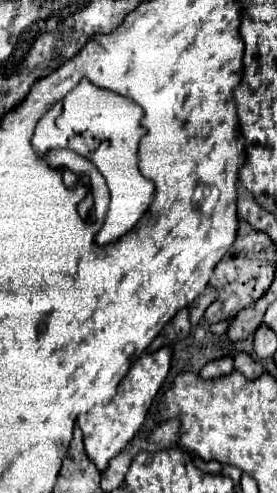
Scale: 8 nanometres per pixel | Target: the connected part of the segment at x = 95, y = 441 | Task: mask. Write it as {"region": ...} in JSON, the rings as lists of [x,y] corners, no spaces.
{"region":[[[163,346],[151,354],[141,354],[133,362],[129,374],[123,378],[123,382],[117,388],[115,398],[109,404],[93,406],[89,412],[77,417],[76,424],[83,433],[87,456],[101,472],[105,472],[109,460],[115,458],[141,428],[141,424],[153,404],[153,398],[157,396],[159,388],[163,386],[169,370],[171,370],[171,356],[173,356],[171,346]]]}

